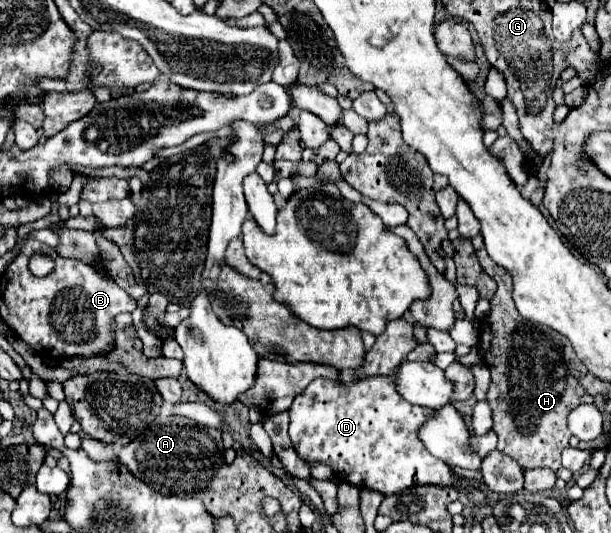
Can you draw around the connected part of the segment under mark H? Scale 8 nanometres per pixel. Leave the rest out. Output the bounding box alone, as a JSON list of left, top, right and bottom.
[476,249,594,473]

